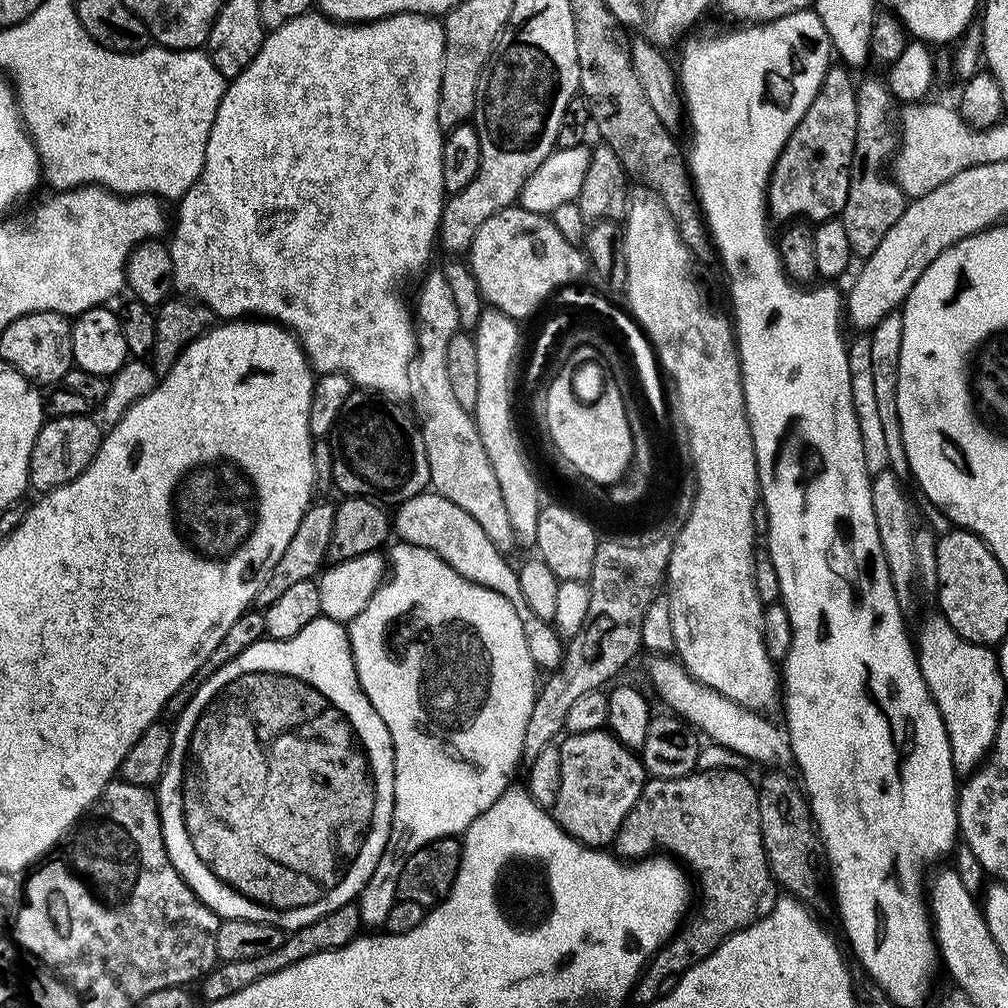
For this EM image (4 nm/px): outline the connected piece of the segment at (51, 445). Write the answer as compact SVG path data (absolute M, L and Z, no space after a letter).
M91 415L45 419L30 454L28 471L28 483L33 489L37 488L37 493L47 494L54 488L61 488L82 475L90 466L102 439L101 425L92 419Z

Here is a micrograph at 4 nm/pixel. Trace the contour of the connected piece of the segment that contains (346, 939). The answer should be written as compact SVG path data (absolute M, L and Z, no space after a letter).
M355 903L347 904L330 914L326 914L326 918L318 918L318 922L314 922L305 928L299 928L298 931L291 933L285 939L284 944L278 946L278 950L274 950L270 954L262 954L258 958L246 958L238 962L217 963L216 967L199 981L198 987L200 987L201 992L199 992L199 995L201 997L204 995L205 1001L211 1002L226 998L230 994L238 994L238 990L242 990L278 970L290 966L294 962L298 962L302 958L313 956L319 952L332 952L335 948L346 946L361 935L361 932L359 907Z

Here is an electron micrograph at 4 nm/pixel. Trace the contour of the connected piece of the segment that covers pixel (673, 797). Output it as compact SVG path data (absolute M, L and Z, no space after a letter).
M732 768L690 772L689 776L671 774L660 779L645 779L644 789L626 814L614 841L615 855L628 862L651 857L657 850L671 854L681 865L686 866L694 880L696 875L696 880L700 883L700 912L693 914L689 924L684 922L679 925L675 935L651 957L652 965L645 970L636 989L633 992L631 989L630 1000L632 996L633 1002L640 1006L647 1006L651 1000L661 995L665 987L664 980L671 981L679 977L687 968L705 960L723 940L754 922L764 920L778 899L778 885L772 879L772 871L768 869L768 859L764 853L757 785L753 781L751 784L743 771Z

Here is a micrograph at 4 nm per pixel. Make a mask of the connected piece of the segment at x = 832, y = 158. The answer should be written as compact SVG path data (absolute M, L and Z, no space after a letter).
M830 66L810 110L802 114L786 146L776 159L772 179L768 181L768 211L780 222L803 218L819 222L839 217L850 190L850 170L854 158L854 138L858 134L857 81L847 67Z

